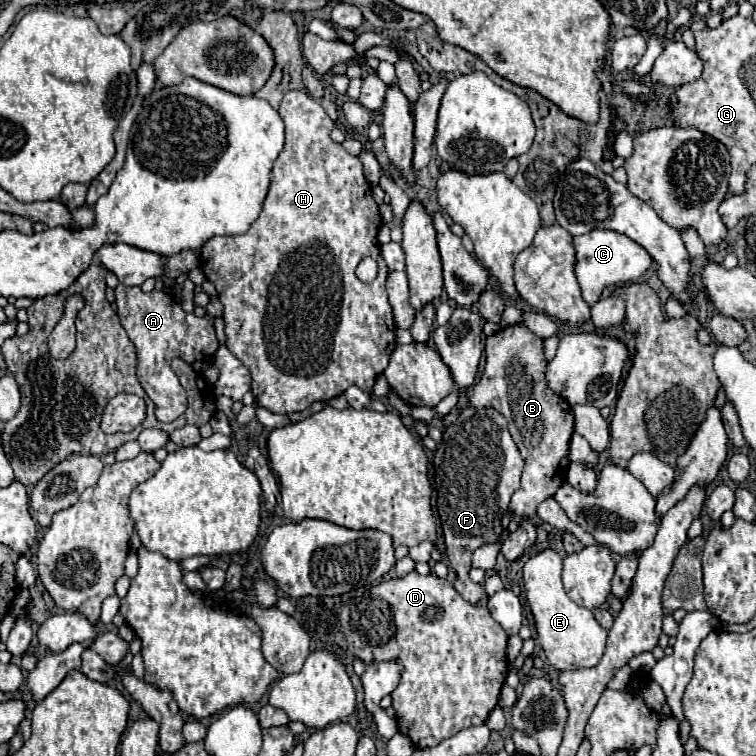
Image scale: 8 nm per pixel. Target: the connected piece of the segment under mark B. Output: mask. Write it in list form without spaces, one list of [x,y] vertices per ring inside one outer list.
[[[522,323],[502,327],[494,335],[486,337],[484,353],[486,353],[486,365],[484,365],[484,371],[482,371],[478,383],[472,387],[468,403],[472,407],[478,407],[478,409],[480,407],[492,407],[506,417],[508,431],[510,431],[512,439],[516,441],[518,449],[526,461],[524,473],[522,473],[522,487],[512,495],[510,509],[518,517],[532,519],[536,515],[538,505],[544,499],[552,497],[556,493],[556,489],[566,481],[566,473],[568,473],[568,465],[570,465],[568,443],[570,443],[570,437],[574,433],[574,415],[570,411],[570,405],[564,399],[558,399],[558,395],[554,395],[546,387],[546,383],[544,383],[546,357],[542,351],[542,339],[536,337],[528,327],[522,327]]]

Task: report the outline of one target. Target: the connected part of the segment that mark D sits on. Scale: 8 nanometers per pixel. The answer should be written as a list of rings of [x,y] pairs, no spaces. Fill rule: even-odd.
[[[408,573],[402,579],[384,581],[362,597],[350,599],[340,613],[340,621],[346,633],[348,651],[362,659],[366,665],[374,659],[400,659],[404,665],[402,679],[392,693],[396,721],[400,733],[408,735],[416,747],[436,747],[440,741],[456,735],[462,729],[482,725],[488,713],[496,707],[500,689],[506,681],[506,641],[508,635],[492,619],[486,609],[488,597],[478,603],[468,603],[446,579],[430,575]]]

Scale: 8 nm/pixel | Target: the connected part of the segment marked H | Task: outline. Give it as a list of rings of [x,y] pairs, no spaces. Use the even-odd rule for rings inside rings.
[[[288,91],[282,99],[278,113],[286,125],[286,143],[284,143],[282,153],[274,161],[272,183],[270,183],[270,191],[266,195],[262,213],[244,235],[236,235],[236,237],[224,235],[224,237],[212,237],[210,241],[206,241],[202,251],[200,251],[200,269],[218,291],[218,299],[224,307],[222,317],[226,323],[226,347],[250,371],[252,395],[254,395],[256,405],[264,407],[272,413],[296,413],[296,411],[304,411],[314,401],[328,401],[336,395],[342,395],[350,385],[356,385],[362,391],[370,393],[376,377],[386,369],[390,353],[396,349],[396,323],[394,323],[392,309],[390,309],[388,295],[386,295],[386,287],[384,287],[388,267],[386,267],[384,259],[380,257],[380,249],[378,249],[378,227],[382,223],[382,217],[380,217],[378,205],[372,199],[372,187],[364,179],[360,159],[352,157],[342,145],[338,145],[330,139],[330,131],[334,129],[334,123],[330,121],[326,111],[320,107],[320,103],[314,101],[308,93]],[[364,257],[372,257],[378,263],[378,277],[372,283],[362,283],[354,273],[354,269],[358,267],[358,263]]]

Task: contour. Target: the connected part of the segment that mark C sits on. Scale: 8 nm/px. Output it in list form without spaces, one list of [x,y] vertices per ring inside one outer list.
[[[594,229],[586,235],[578,235],[574,237],[574,249],[576,249],[574,273],[580,283],[582,297],[586,299],[588,305],[594,305],[606,287],[638,281],[654,265],[650,253],[642,245],[616,231]]]

